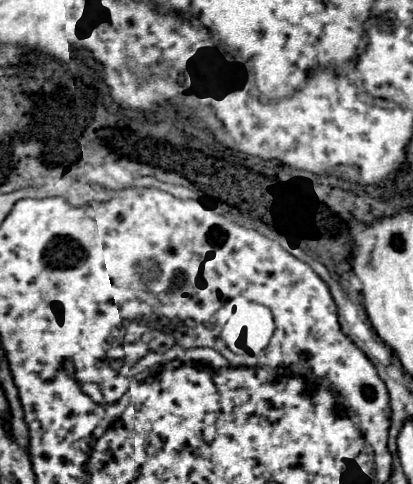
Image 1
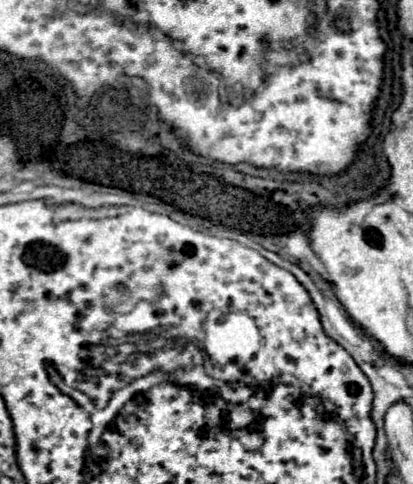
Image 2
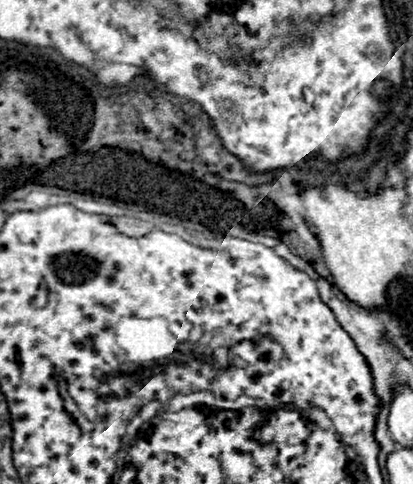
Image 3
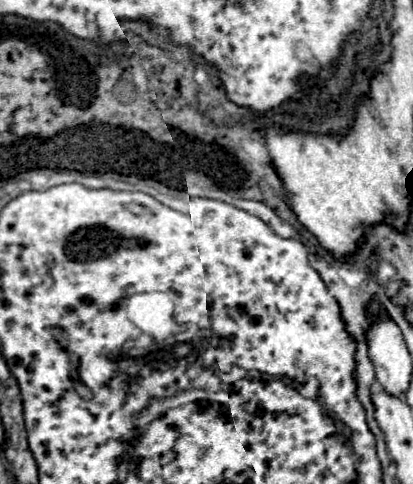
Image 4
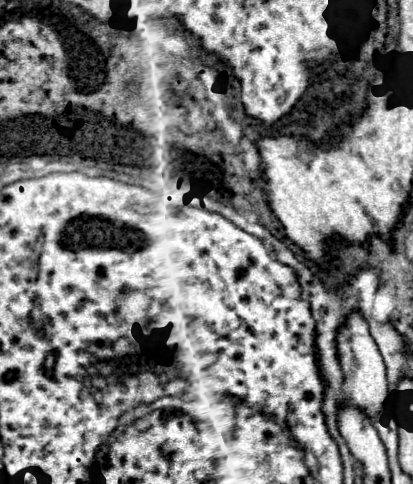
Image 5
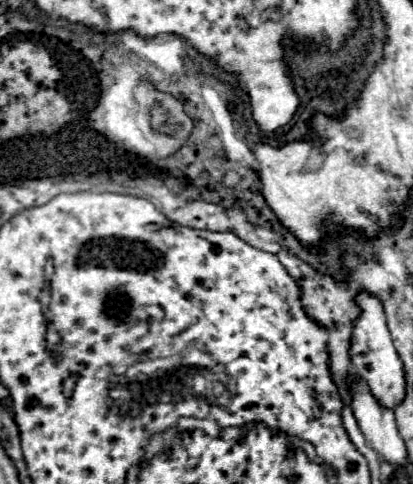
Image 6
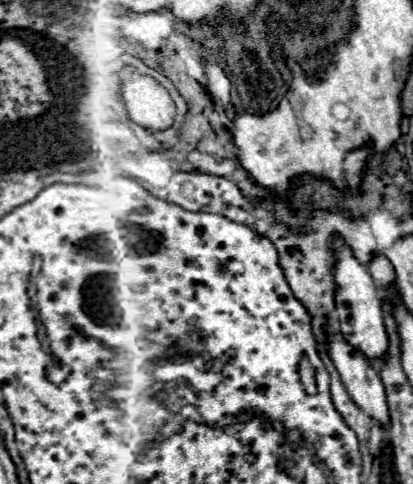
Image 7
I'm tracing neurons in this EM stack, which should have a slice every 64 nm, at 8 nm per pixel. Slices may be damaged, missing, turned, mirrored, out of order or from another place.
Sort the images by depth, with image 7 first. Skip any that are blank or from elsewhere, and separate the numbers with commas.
7, 6, 5, 4, 3, 2, 1

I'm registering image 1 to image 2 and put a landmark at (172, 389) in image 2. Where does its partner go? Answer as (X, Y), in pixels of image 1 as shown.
(184, 373)

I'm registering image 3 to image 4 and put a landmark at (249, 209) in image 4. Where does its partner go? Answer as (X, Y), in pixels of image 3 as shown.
(265, 242)

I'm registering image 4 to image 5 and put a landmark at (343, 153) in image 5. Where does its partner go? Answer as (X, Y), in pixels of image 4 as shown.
(338, 122)

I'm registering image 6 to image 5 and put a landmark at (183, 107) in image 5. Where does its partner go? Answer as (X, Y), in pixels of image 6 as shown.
(187, 132)

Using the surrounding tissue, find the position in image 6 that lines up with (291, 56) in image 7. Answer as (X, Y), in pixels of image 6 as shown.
(306, 76)

